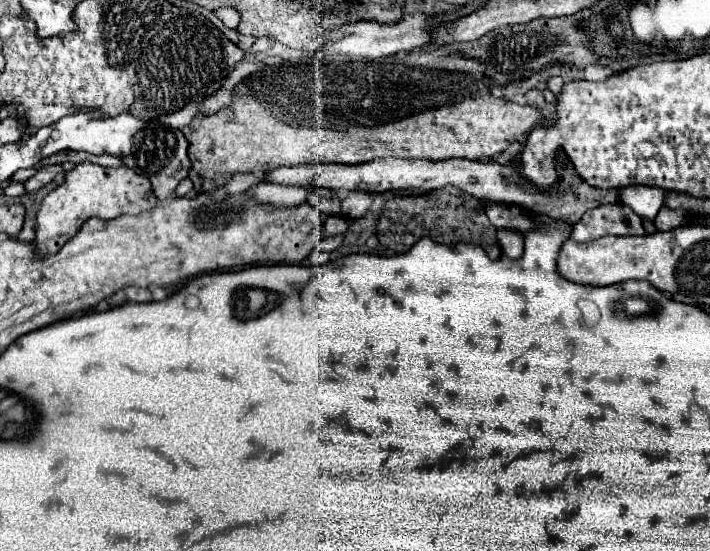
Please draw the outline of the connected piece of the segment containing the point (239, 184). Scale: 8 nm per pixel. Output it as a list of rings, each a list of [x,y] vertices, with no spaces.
[[[238,173],[233,175],[233,177],[226,183],[223,187],[225,192],[229,195],[235,195],[248,190],[251,186],[258,185],[259,183],[264,183],[263,178],[257,178],[249,173]]]

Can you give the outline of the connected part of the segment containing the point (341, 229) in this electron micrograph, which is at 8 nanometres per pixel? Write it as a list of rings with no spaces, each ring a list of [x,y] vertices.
[[[329,215],[325,219],[325,227],[323,227],[323,235],[325,237],[333,237],[333,235],[339,235],[339,233],[345,233],[349,229],[353,221],[347,219],[347,217],[339,217],[339,215]]]

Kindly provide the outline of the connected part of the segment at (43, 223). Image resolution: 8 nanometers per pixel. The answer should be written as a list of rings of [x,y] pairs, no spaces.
[[[79,163],[41,203],[35,231],[37,253],[41,257],[57,253],[89,217],[115,219],[117,215],[139,215],[141,211],[155,205],[157,197],[153,195],[151,183],[145,177],[133,173],[129,167],[99,167],[93,163]]]

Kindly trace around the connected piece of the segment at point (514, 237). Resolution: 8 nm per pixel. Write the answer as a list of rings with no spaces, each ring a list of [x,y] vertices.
[[[503,229],[497,233],[497,239],[499,239],[499,245],[507,257],[519,259],[523,255],[523,237],[519,233]]]

